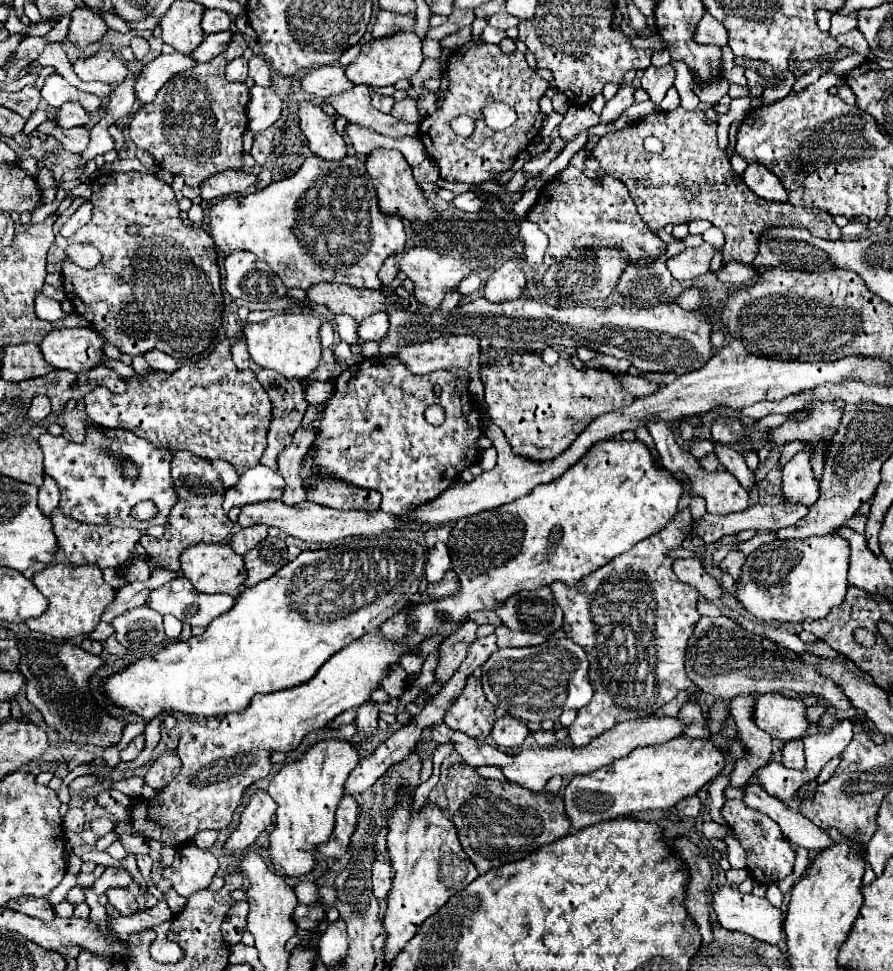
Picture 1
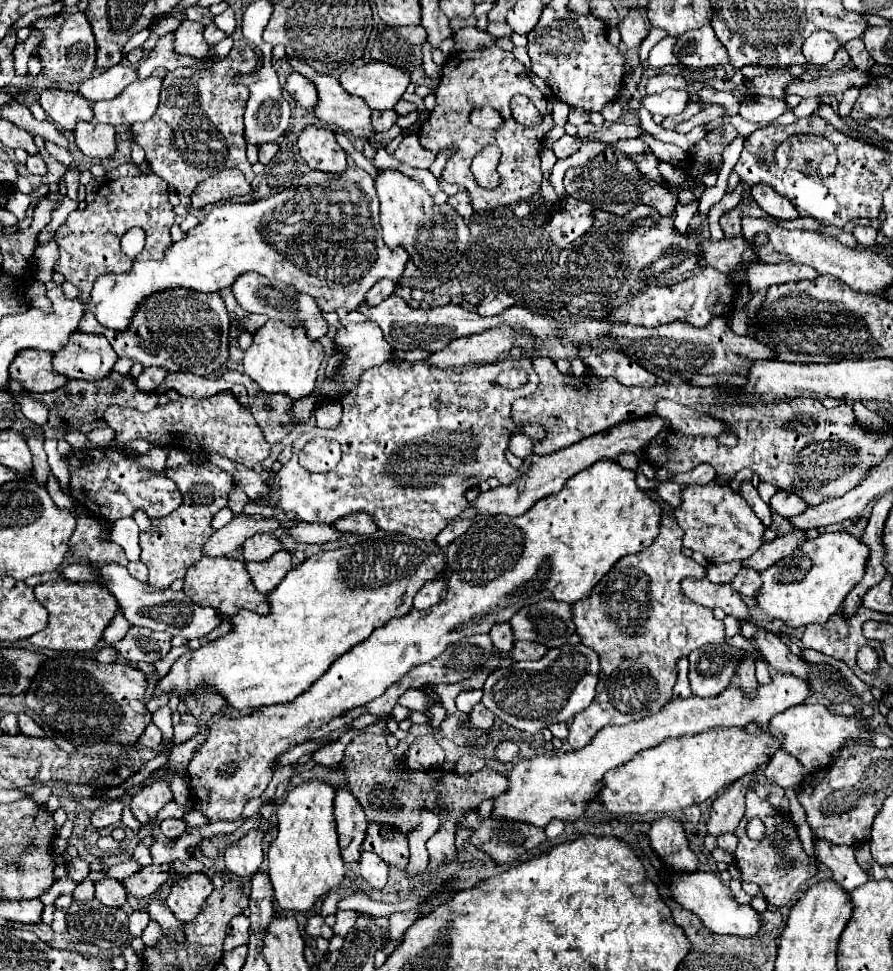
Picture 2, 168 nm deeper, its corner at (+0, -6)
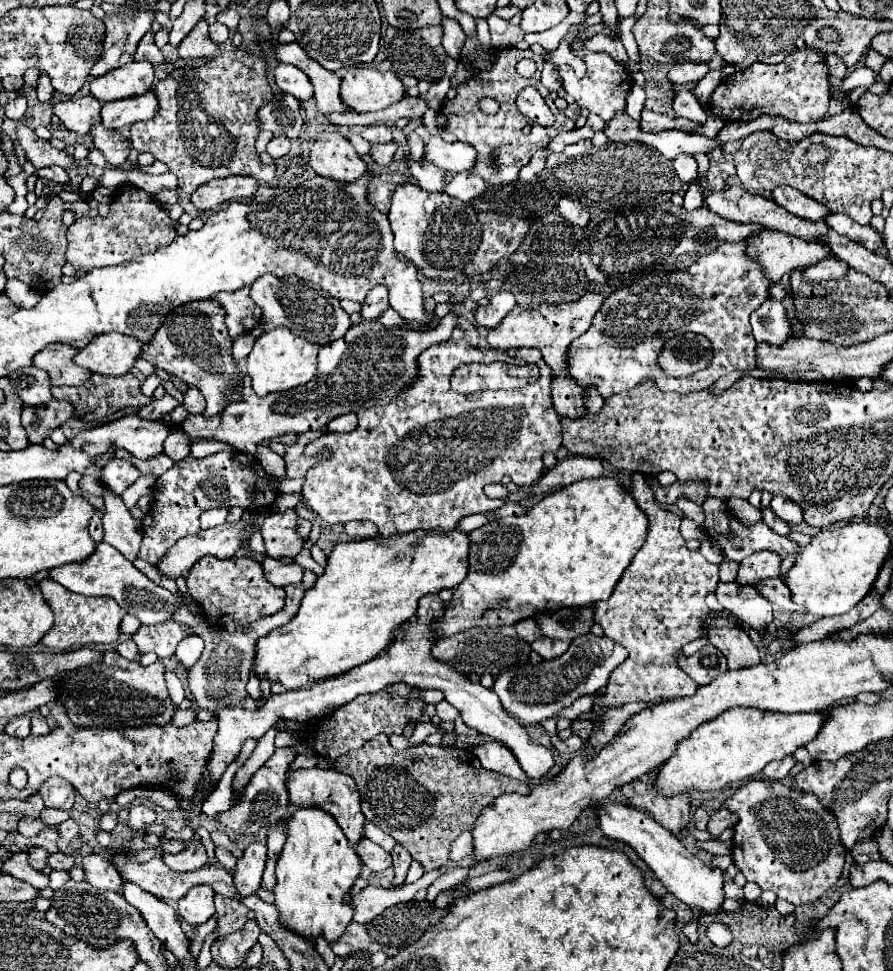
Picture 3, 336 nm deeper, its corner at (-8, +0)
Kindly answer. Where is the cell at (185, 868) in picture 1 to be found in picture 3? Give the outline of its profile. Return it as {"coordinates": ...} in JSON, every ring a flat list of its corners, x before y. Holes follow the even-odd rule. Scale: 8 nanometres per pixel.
{"coordinates":[[195,885,191,887,179,901,177,901,177,911,179,917,189,923,189,925,199,925,205,923,209,917,215,913,213,905,215,891,207,885]]}

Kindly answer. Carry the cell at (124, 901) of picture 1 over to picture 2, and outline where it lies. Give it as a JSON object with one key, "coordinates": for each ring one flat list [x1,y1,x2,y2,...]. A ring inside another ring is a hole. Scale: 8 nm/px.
{"coordinates":[[111,877,95,881,95,895,107,907,125,907,127,903,125,887,121,885,121,881,111,879]]}

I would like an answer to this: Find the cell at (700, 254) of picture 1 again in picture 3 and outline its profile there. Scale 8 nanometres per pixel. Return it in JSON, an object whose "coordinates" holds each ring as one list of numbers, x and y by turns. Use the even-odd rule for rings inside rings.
{"coordinates":[[761,231,759,235,749,235,745,247,747,259,759,263,759,267,767,271,767,277,773,283,797,267,807,267,829,257,823,245,807,243,799,237,777,231]]}

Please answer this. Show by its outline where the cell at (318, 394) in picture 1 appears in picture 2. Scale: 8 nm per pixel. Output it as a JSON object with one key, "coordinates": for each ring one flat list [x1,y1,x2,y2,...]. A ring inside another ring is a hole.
{"coordinates":[[331,401,331,405,323,405,323,409,315,409,315,423,321,429,333,429,341,423,341,403]]}

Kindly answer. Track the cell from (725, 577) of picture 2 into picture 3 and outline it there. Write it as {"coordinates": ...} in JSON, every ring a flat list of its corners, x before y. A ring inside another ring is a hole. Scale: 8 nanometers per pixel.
{"coordinates":[[725,558,723,559,723,563,719,565,719,579,721,579,721,581,735,581,737,571,739,571,739,563]]}

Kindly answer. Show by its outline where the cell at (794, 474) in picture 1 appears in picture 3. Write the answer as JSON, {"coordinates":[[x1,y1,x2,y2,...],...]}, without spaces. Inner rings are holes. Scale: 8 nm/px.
{"coordinates":[[775,495,771,501,771,509,775,511,777,517,781,517,783,521,787,521,791,525,803,523,803,509,795,501,787,499,785,495]]}

